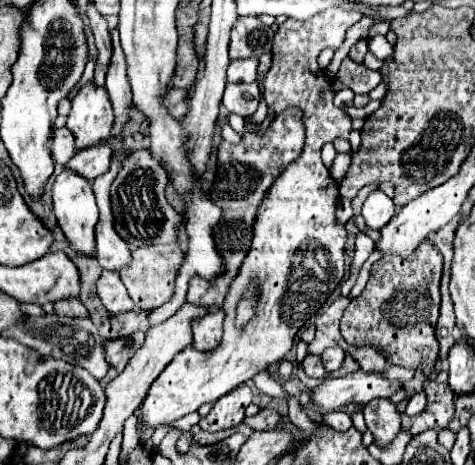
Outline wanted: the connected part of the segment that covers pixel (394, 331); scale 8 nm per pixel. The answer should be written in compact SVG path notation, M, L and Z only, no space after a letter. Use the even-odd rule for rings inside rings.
M427 240L423 246L419 246L415 258L381 258L375 262L375 270L371 272L371 278L365 286L365 290L347 306L343 320L341 320L341 334L343 338L353 346L373 344L381 348L387 354L387 360L403 366L403 368L417 368L423 362L423 372L427 378L437 378L431 374L435 358L439 354L439 344L435 340L435 322L439 318L439 280L441 280L441 268L443 268L443 256L437 252L437 248Z

